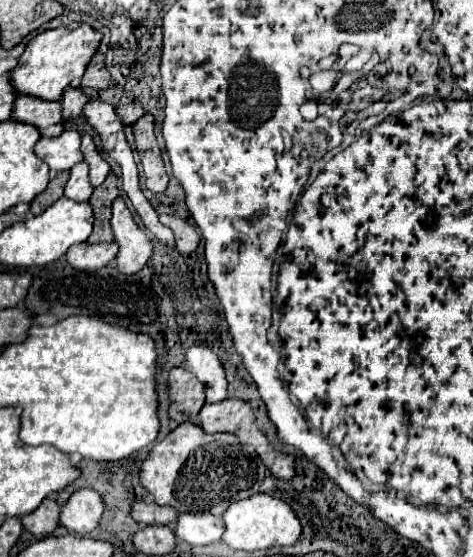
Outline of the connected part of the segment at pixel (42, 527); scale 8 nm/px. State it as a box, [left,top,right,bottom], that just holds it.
[22,497,60,537]

